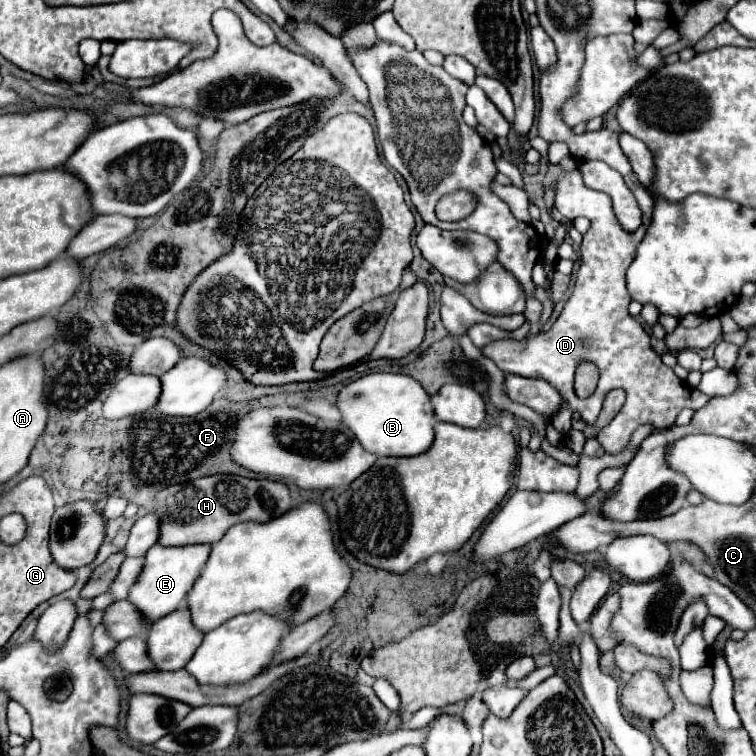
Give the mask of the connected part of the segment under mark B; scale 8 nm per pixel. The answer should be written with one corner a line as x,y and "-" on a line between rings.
368,374
350,382
338,394
342,420
360,444
378,456
418,456
434,442
434,406
422,384
406,374

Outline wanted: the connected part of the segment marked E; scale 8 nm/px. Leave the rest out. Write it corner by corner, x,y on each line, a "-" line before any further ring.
154,544
144,558
142,574
138,576
138,582
134,582
134,588
130,588
128,602
134,602
142,614
146,614
146,622
156,622
158,618
174,612
184,602
190,586
198,578
204,562
208,560
210,546
208,544
196,544
196,546
182,546
182,548
166,548
160,544

